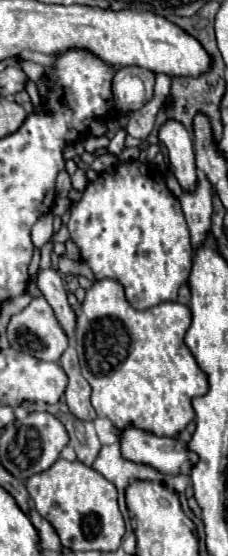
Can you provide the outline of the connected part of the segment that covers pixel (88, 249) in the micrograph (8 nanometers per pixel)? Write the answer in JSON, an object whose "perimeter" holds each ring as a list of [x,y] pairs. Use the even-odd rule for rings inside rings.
{"perimeter":[[[120,162],[112,172],[104,172],[94,182],[88,182],[82,198],[70,208],[68,230],[80,248],[82,260],[92,268],[94,276],[98,280],[112,278],[120,282],[124,286],[126,300],[136,310],[146,310],[166,300],[174,302],[178,298],[178,288],[190,276],[192,246],[180,202],[168,190],[164,178],[142,162]]]}

